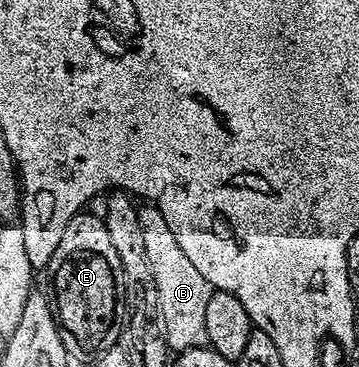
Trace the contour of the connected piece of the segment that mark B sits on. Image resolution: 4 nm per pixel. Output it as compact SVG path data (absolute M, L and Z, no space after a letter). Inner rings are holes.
M151 204L139 207L142 240L146 244L146 256L154 276L154 284L158 292L158 308L160 309L160 329L164 332L164 343L169 351L193 350L195 346L208 346L206 336L206 303L210 301L212 286L190 264L186 252L178 248L178 240L174 240L174 232L162 220L162 212Z

